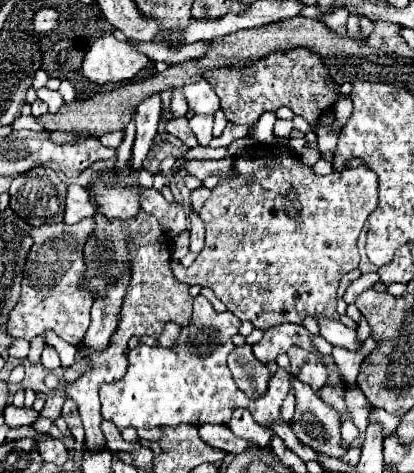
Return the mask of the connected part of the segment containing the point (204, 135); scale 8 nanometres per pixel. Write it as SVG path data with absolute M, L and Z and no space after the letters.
M202 114L190 118L190 128L198 138L200 146L208 146L208 142L212 140L212 122L214 122L212 116L202 116Z

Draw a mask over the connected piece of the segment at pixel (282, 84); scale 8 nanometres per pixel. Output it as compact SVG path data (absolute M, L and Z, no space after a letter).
M292 48L290 52L272 52L266 58L252 60L244 66L222 66L204 72L204 78L214 86L220 106L228 122L254 124L260 114L274 112L280 106L288 106L294 114L302 116L308 124L318 122L318 118L332 110L342 92L334 86L328 68L316 52L308 48Z

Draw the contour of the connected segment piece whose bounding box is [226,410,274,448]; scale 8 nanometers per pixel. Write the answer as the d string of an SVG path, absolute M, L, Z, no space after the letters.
M236 410L236 412L232 414L232 418L228 420L226 426L228 426L236 436L246 438L246 440L250 440L250 442L254 442L254 444L258 444L258 446L262 446L262 448L266 448L268 436L274 434L270 428L260 426L260 424L252 418L252 414L250 414L248 410Z

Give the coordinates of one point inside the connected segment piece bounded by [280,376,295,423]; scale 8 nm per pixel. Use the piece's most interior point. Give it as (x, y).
(287, 410)

